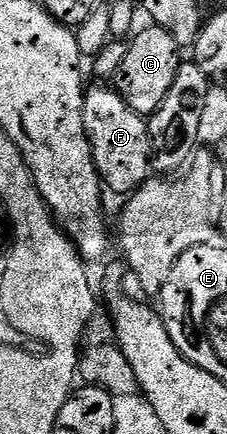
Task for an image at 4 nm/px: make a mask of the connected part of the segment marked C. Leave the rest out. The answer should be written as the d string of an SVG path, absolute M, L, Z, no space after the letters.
M152 23L149 26L149 29L141 28L128 41L126 59L122 59L122 67L118 67L114 78L116 92L134 112L141 115L151 115L158 111L158 107L162 107L162 99L166 99L174 83L174 75L182 64L181 50L176 40L159 25Z

